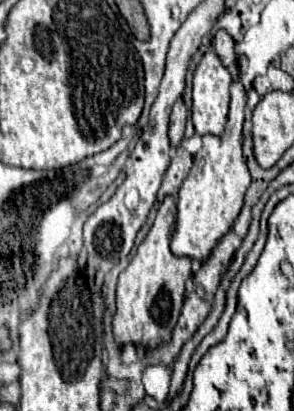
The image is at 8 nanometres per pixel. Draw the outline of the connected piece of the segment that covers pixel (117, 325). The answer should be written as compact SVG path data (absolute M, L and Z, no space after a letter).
M167 196L159 206L157 218L149 234L139 244L129 266L119 274L113 334L117 344L121 346L125 346L127 342L133 342L135 346L155 348L161 342L167 342L171 338L171 330L183 306L185 284L191 278L191 258L175 256L169 250L171 234L175 230L175 216L177 216L175 198Z

